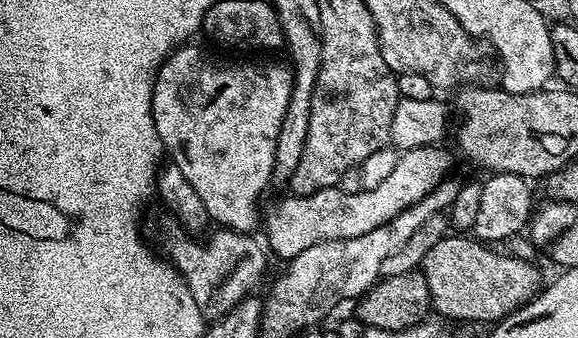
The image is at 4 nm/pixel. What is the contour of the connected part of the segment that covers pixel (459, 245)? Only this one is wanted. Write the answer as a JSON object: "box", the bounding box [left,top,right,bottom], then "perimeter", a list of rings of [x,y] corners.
{"box":[419,234,541,322],"perimeter":[[[449,234],[427,250],[419,271],[425,277],[432,311],[438,312],[438,317],[500,322],[541,291],[541,272],[531,261],[504,256],[493,248],[469,234]]]}

